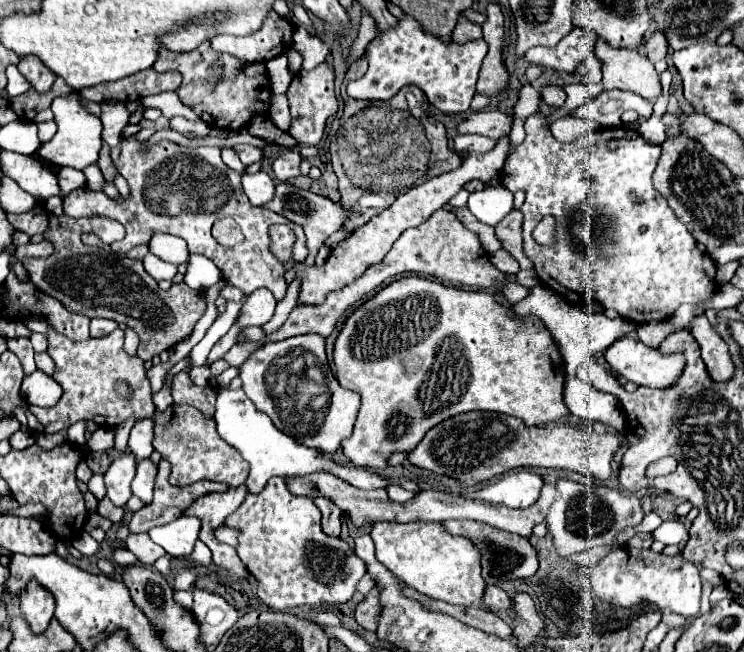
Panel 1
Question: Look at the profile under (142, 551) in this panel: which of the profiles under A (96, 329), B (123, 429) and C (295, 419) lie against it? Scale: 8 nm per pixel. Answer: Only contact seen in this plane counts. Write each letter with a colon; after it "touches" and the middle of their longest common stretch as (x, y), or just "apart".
A: apart
B: apart
C: apart

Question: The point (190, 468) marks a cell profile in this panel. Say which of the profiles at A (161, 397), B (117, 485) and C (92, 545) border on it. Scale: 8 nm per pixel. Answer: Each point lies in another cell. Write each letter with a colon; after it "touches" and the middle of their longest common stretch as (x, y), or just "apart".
A: touches (164, 408)
B: apart
C: apart

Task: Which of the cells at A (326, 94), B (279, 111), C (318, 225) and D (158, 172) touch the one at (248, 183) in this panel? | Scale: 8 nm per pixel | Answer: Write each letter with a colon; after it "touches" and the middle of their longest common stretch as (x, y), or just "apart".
A: apart
B: apart
C: touches (273, 194)
D: touches (247, 195)

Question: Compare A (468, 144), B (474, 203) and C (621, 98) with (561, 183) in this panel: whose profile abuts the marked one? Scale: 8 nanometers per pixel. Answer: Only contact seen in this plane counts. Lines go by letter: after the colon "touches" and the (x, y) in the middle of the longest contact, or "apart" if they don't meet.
A: apart
B: touches (507, 188)
C: touches (609, 127)

